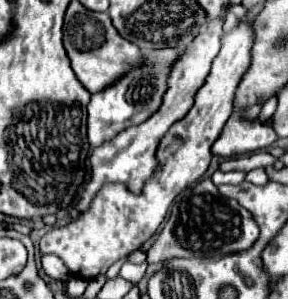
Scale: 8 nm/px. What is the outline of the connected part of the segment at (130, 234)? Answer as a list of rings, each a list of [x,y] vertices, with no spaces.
[[[242,24],[236,30],[224,34],[222,48],[212,62],[212,70],[204,82],[204,86],[196,92],[196,104],[192,110],[176,122],[162,138],[158,146],[160,168],[156,174],[144,184],[142,194],[132,194],[124,184],[106,184],[94,198],[88,212],[84,212],[78,220],[68,226],[54,228],[46,232],[40,240],[42,254],[56,254],[64,260],[70,274],[80,276],[84,280],[92,280],[98,274],[106,274],[106,270],[120,260],[122,256],[138,250],[148,238],[154,236],[174,198],[194,184],[206,170],[212,158],[212,142],[220,136],[226,120],[232,114],[234,92],[240,84],[242,74],[250,64],[250,48],[252,48],[252,30],[250,24]]]

